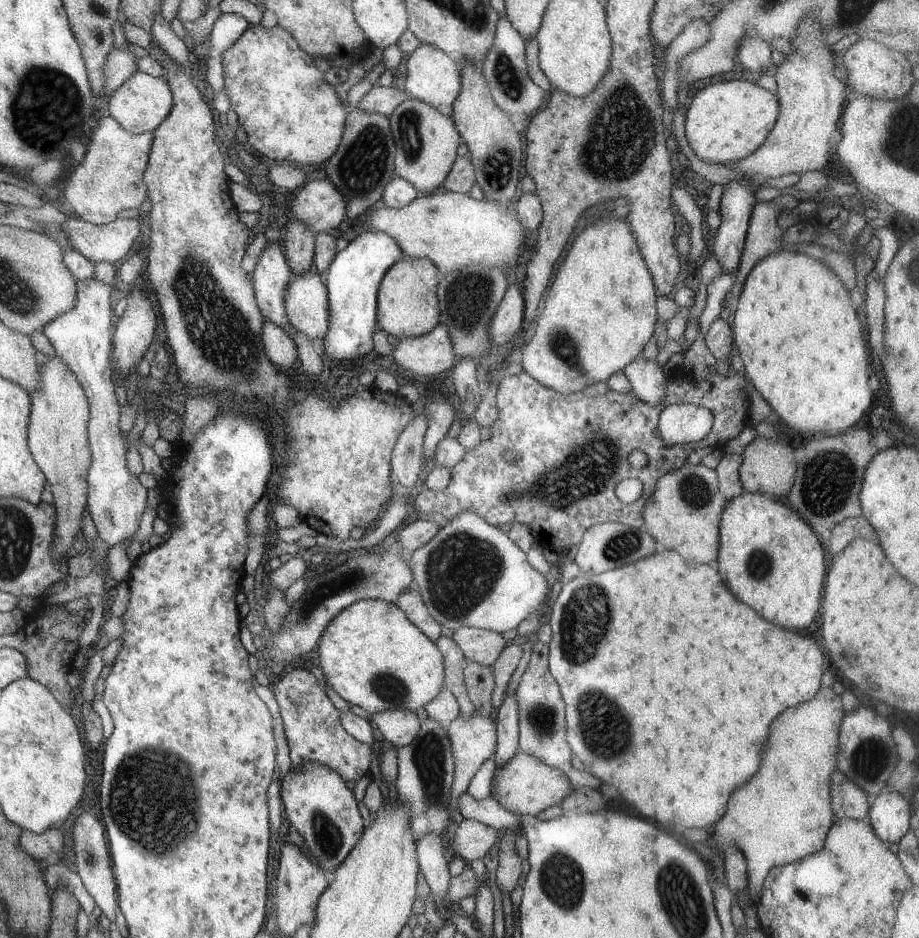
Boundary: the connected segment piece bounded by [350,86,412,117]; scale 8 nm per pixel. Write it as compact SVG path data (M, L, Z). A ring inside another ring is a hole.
M372 86L362 97L357 104L350 110L363 110L369 114L380 114L388 117L396 106L399 106L403 100L412 98L407 91L402 91L392 87L374 87Z

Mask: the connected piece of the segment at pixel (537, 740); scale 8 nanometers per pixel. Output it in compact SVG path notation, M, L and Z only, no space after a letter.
M535 640L529 661L521 675L515 691L518 720L518 752L525 752L538 758L551 768L559 770L576 787L595 787L597 778L585 771L578 771L571 766L572 752L565 736L564 702L559 685L549 674L548 644Z

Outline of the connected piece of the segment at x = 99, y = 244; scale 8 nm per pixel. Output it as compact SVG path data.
M67 217L59 224L67 244L87 260L115 262L123 258L139 236L138 219L115 219L104 225L92 225Z

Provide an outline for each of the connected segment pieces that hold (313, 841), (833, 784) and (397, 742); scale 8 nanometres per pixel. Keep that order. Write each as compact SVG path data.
M305 762L295 771L289 768L282 777L280 797L284 818L303 838L305 848L317 860L318 866L330 875L363 834L361 816L351 789L337 772L321 766L319 762Z
M835 770L829 776L830 804L834 819L849 818L866 820L870 807L870 798L855 786L849 778Z
M391 709L369 716L385 740L395 748L409 744L419 730L420 723L411 710Z

